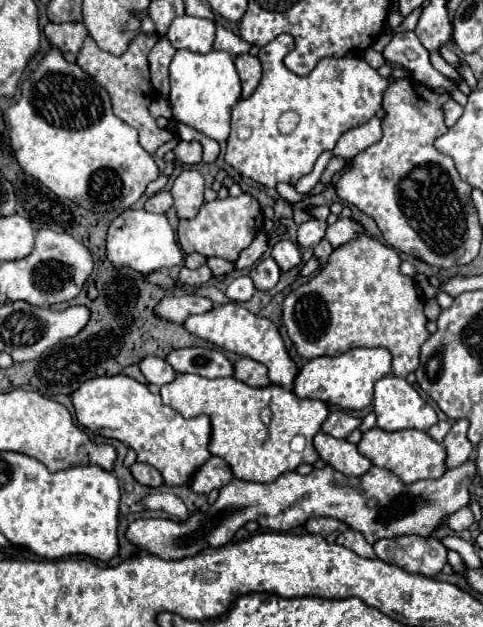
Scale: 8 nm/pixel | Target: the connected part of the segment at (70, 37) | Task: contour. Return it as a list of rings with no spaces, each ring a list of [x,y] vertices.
[[[47,23],[45,25],[45,35],[51,41],[53,47],[57,47],[61,53],[79,53],[83,39],[87,37],[87,29],[83,23]]]

